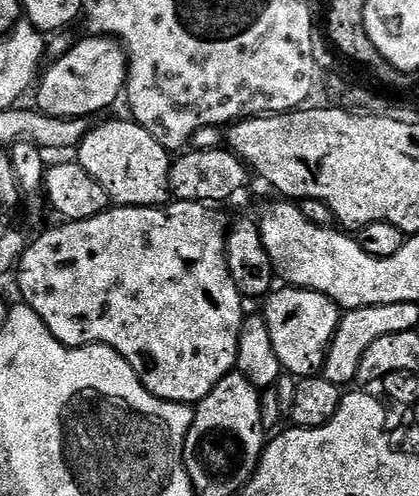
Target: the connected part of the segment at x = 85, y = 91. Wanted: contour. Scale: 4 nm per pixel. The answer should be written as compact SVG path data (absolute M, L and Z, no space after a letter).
M83 37L83 40L76 42L69 50L63 55L58 56L54 60L55 63L51 68L44 70L42 72L41 78L37 83L37 91L39 87L39 103L37 103L38 110L42 111L45 115L52 115L53 117L65 117L66 119L81 119L84 117L92 117L91 115L95 115L98 111L103 111L106 107L111 107L115 102L120 102L121 96L124 94L126 85L127 85L127 73L129 70L129 56L123 46L122 43L117 39L112 39L110 37Z

